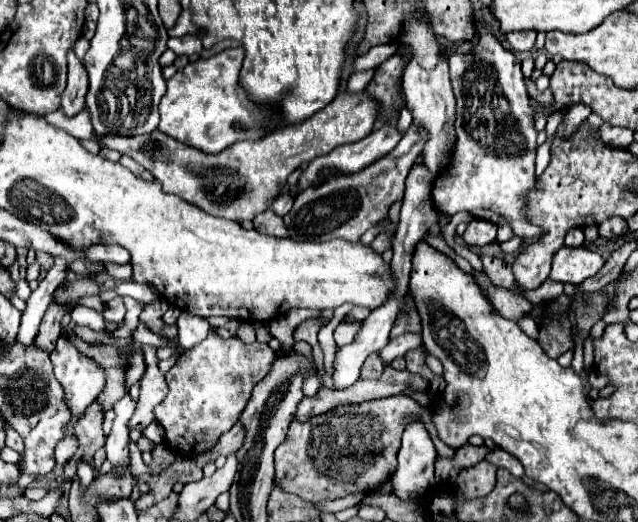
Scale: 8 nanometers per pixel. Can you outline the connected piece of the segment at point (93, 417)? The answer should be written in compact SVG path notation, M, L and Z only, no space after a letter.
M90 404L82 418L74 424L74 432L80 440L80 448L76 452L76 456L66 462L66 476L72 478L76 474L76 462L82 458L82 460L88 460L92 462L92 456L98 448L104 446L106 442L106 436L102 432L102 420L104 420L104 414L102 414L102 406L100 404Z

